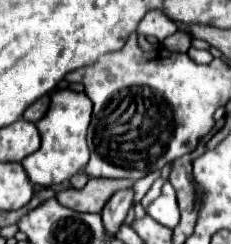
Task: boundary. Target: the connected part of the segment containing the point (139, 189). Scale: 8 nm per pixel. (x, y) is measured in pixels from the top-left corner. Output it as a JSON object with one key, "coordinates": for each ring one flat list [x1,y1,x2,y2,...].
{"coordinates":[[159,171,148,173,143,178,136,181,133,186,134,189,134,203,138,203,145,196,146,192,150,189,154,181,160,177]]}

